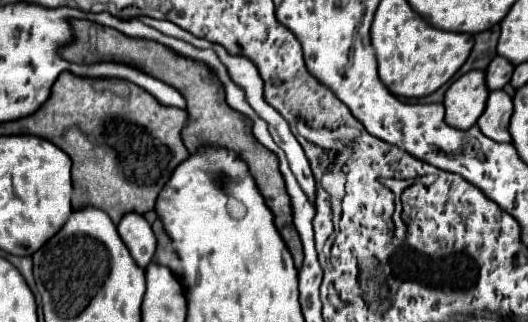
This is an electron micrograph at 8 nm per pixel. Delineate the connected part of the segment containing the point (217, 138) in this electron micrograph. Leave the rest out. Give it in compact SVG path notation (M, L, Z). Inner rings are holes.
M72 20L72 28L76 32L76 40L72 44L68 44L66 48L60 50L62 58L68 62L76 62L76 64L96 64L96 62L120 62L120 64L128 64L134 66L142 72L146 72L148 76L162 80L164 84L176 88L184 100L188 102L186 112L190 116L186 128L182 130L182 140L188 148L190 154L196 154L198 148L202 146L218 146L218 148L228 148L234 150L236 156L240 160L244 160L250 168L250 174L260 190L260 194L264 196L266 206L270 208L272 216L274 216L274 224L282 236L282 240L286 242L296 268L300 270L302 266L302 242L300 236L294 228L292 222L292 206L290 206L290 196L286 192L286 184L284 178L278 170L278 158L274 154L268 152L268 148L264 148L262 144L258 144L258 140L254 140L252 136L252 124L246 116L234 112L226 100L224 100L224 88L222 84L212 76L212 72L194 60L186 60L174 52L170 52L166 46L152 42L152 40L134 40L124 36L122 32L116 32L112 28L88 22L88 20Z

